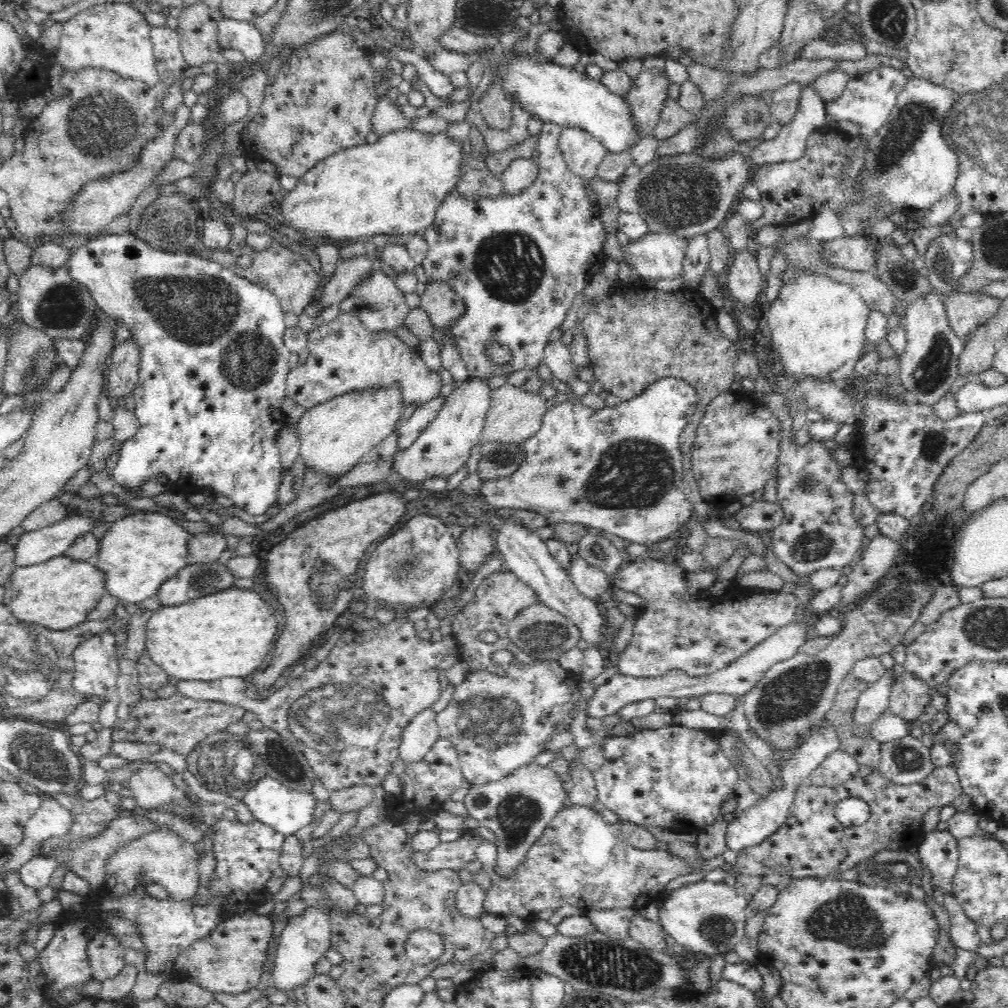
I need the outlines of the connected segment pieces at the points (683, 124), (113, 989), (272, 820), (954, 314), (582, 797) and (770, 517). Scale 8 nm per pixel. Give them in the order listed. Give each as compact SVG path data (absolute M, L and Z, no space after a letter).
M666 100L658 125L652 132L656 139L667 139L687 128L695 120L695 113L684 108L678 100Z
M125 962L122 970L114 978L100 981L98 1000L105 1002L121 1001L132 990L140 973L138 963Z
M264 774L255 782L253 787L250 787L250 790L246 791L242 803L245 808L249 808L250 815L272 825L288 837L295 835L297 830L312 822L318 800L310 789L287 787L277 778Z
M956 289L950 296L940 296L940 299L946 305L952 328L963 339L978 326L986 324L1003 304L1000 296L984 291Z
M578 761L571 763L570 773L575 783L569 791L573 807L593 809L598 802L597 786L593 773Z
M756 499L731 515L722 511L722 516L731 516L738 520L745 530L762 534L777 530L782 522L785 522L782 505L778 501L768 502L764 499Z

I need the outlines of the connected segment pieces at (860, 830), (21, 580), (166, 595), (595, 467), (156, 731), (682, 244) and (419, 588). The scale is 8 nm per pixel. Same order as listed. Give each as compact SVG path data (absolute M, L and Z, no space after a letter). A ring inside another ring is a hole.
M944 739L943 745L949 752L951 761L946 766L934 767L921 781L911 783L897 783L876 771L867 776L851 776L837 785L813 783L811 780L802 780L796 785L791 804L788 806L784 822L762 842L756 846L749 846L739 852L732 864L736 874L763 877L767 874L778 876L792 876L792 878L824 878L840 876L854 868L861 869L868 860L876 858L886 850L907 850L918 846L924 832L922 831L922 817L932 808L943 808L952 805L954 800L964 794L957 771L962 756L962 747L954 739ZM859 798L866 802L870 809L870 816L860 824L844 825L836 816L836 810L841 800Z
M65 555L48 558L32 566L16 566L9 580L3 586L3 604L19 620L40 625L48 630L66 630L86 620L87 614L100 601L104 593L104 577L93 561L72 561Z
M212 560L212 562L194 562L186 564L175 576L167 579L158 592L162 606L180 605L212 594L236 589L237 575L232 571L229 562Z
M662 378L662 380L649 385L646 390L642 391L642 394L636 395L629 401L618 402L613 407L604 407L602 410L594 411L581 402L574 404L571 398L566 402L554 404L545 412L540 430L522 442L523 457L516 470L498 480L485 481L481 486L482 498L496 508L511 508L514 511L522 509L536 512L548 522L550 528L558 526L558 524L564 524L564 522L581 524L585 528L595 528L602 533L620 537L625 542L641 543L650 551L654 551L657 543L667 540L672 534L676 534L682 526L684 527L684 524L690 523L690 520L693 520L694 517L694 505L686 500L685 495L679 436L684 425L691 421L692 413L696 408L696 401L696 393L691 384L678 378Z
M178 692L169 698L152 698L140 702L134 715L138 715L140 726L131 731L128 740L132 742L160 742L178 754L190 754L196 745L208 735L225 730L228 724L238 722L245 708L238 703L195 699Z
M657 232L648 233L645 237L631 241L624 249L624 259L635 268L642 280L672 279L680 277L686 250L690 238L676 233Z
M420 514L406 522L398 522L398 526L394 526L390 534L386 534L386 538L378 538L378 542L374 542L370 550L366 550L366 574L364 574L363 589L366 596L376 598L380 603L386 603L387 606L432 608L439 599L447 596L459 585L456 540L446 530L446 524L434 516Z

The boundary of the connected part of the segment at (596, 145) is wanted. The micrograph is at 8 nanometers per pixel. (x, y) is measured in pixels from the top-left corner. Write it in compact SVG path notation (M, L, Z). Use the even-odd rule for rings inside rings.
M577 127L564 128L559 145L568 168L586 183L595 178L596 169L607 155L597 138Z

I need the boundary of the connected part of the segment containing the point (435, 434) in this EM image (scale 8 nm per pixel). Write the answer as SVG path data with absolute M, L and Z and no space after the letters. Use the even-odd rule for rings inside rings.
M469 378L446 398L438 416L419 434L410 448L396 454L393 470L406 481L424 482L430 478L448 480L470 458L474 446L481 443L481 432L489 411L489 392L486 379Z

